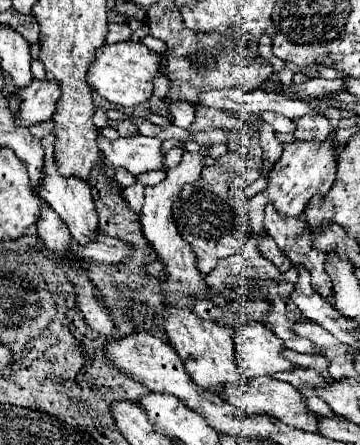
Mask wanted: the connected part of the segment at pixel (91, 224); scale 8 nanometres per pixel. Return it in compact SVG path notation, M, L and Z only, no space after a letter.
M49 134L41 144L45 148L45 180L39 186L39 196L61 216L61 220L67 224L77 244L89 244L91 238L99 234L99 216L97 216L97 210L93 208L91 188L81 178L73 178L73 176L65 178L57 172L55 160L53 160L53 134Z

